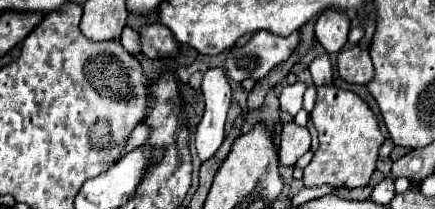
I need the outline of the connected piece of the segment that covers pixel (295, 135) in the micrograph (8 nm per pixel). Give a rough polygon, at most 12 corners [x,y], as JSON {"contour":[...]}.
{"contour":[[283,124],[279,162],[295,162],[311,148],[307,128]]}

